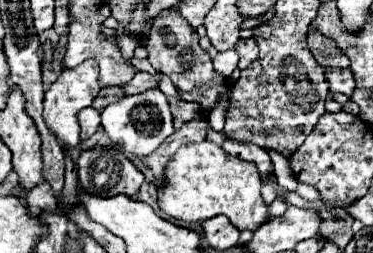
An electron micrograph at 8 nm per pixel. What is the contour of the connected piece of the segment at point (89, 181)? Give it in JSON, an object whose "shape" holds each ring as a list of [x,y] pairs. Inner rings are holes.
{"shape":[[[97,146],[97,148],[81,152],[81,156],[77,160],[77,166],[81,170],[81,180],[79,180],[81,190],[87,192],[87,194],[101,196],[101,198],[111,198],[115,194],[133,196],[133,194],[137,194],[137,190],[141,188],[141,184],[145,180],[143,174],[133,166],[133,162],[129,158],[125,158],[121,152],[113,150],[113,148]]]}

